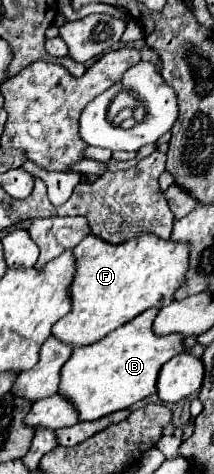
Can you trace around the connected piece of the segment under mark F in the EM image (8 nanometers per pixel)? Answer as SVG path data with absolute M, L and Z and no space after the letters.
M89 234L73 248L73 258L75 276L69 284L71 310L55 322L51 334L65 344L89 346L141 312L163 308L173 300L175 286L183 282L183 270L187 268L187 246L171 246L171 240L163 242L151 234L111 246Z

